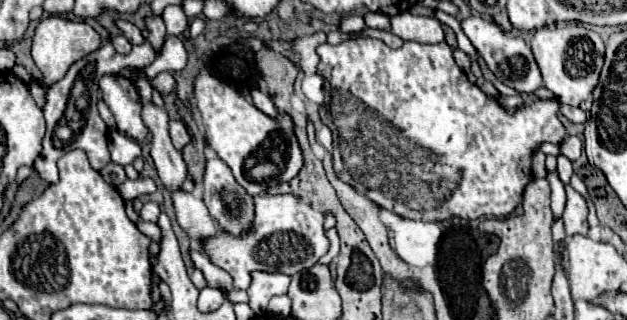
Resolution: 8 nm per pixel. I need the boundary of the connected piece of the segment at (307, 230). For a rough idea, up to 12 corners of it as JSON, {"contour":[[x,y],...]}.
{"contour":[[256,196],[248,232],[200,242],[248,290],[252,272],[298,274],[328,250],[324,214]]}

